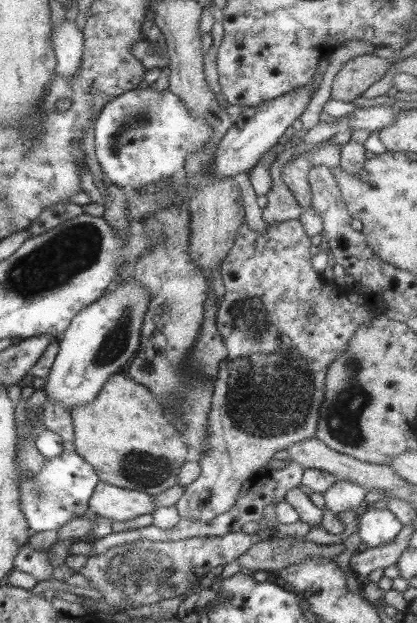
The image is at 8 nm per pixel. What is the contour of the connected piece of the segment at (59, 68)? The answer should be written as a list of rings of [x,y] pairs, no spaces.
[[[66,19],[57,27],[53,24],[51,40],[57,60],[55,74],[61,78],[77,76],[84,56],[83,32],[78,29],[75,22]]]

